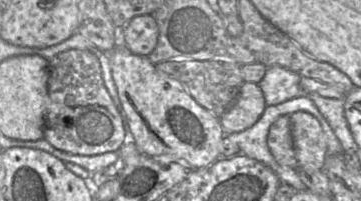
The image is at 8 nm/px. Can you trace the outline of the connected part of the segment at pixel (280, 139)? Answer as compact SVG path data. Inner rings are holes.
M290 115L281 116L271 124L267 136L267 145L279 165L292 169L298 166L293 147Z

